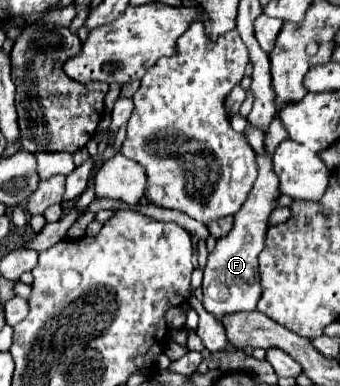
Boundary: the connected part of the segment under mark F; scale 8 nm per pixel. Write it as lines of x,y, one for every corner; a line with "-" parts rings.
279,116
273,120
273,124
269,126
269,134
265,136
265,148
267,148
267,156
257,158
257,168
259,168
259,176
255,180
253,190
249,192
249,198
245,200
245,204
241,206
241,210
235,214
235,224
233,230
217,240
215,252
209,254
207,258
207,266
205,266
205,274
203,274
203,306
207,312
211,312
217,320
221,320
225,314
233,314
233,312
249,312
257,308
257,298
261,296
261,286
259,286
259,270
257,270
257,254
263,250
265,246
265,232
267,232
267,218
271,214
271,210
275,208
275,198
279,196
277,190
277,176
273,174
271,168
271,154
277,148
277,142
285,140
287,132
281,126

